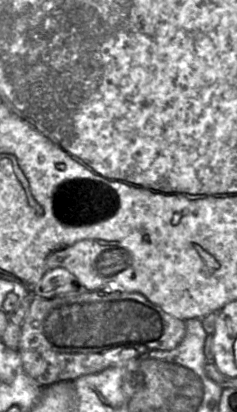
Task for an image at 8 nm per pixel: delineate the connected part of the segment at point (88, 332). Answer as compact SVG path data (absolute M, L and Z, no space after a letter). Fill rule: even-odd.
M82 292L64 297L32 297L27 315L21 324L18 347L26 374L41 387L60 381L74 381L83 375L99 373L109 367L135 360L152 351L176 348L186 334L185 322L135 292Z

